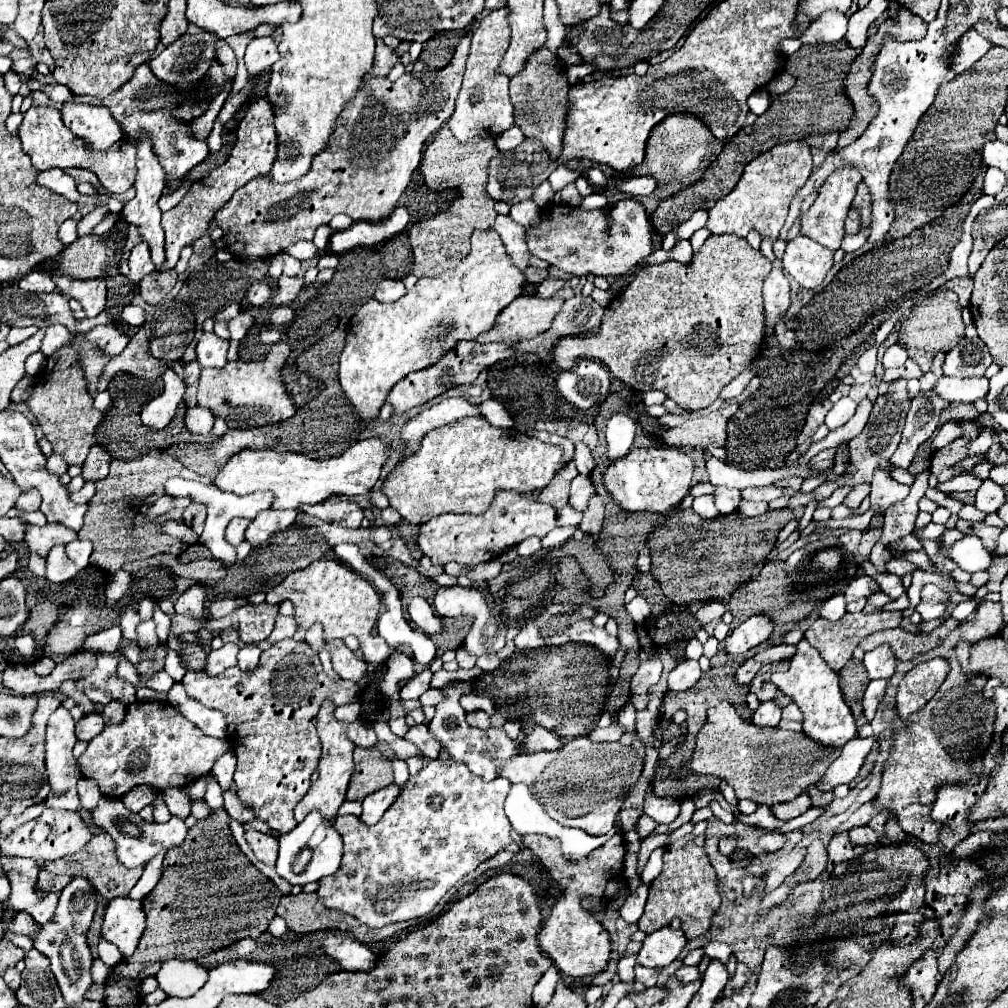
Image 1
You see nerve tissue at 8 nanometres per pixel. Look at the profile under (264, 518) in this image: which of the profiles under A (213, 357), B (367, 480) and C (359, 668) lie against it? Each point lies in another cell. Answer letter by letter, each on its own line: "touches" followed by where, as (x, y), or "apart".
A: apart
B: touches (286, 508)
C: apart

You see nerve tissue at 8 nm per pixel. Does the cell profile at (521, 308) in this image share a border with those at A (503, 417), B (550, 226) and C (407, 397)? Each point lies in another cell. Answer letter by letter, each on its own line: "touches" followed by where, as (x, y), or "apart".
A: apart
B: apart
C: touches (494, 342)

